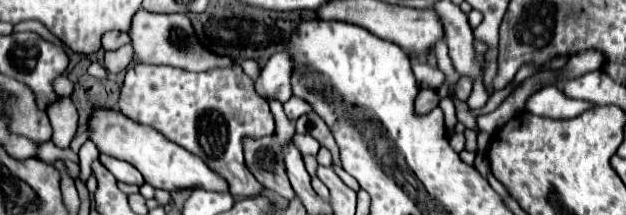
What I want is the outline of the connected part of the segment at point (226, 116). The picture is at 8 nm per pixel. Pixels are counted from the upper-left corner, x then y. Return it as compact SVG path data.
M231 62L225 68L211 68L205 72L187 72L173 66L143 66L135 64L127 70L125 82L121 86L121 98L119 108L125 116L139 120L145 126L157 128L163 136L167 136L171 142L183 146L191 154L199 156L207 166L211 166L213 172L217 172L221 178L225 178L229 186L231 196L257 196L263 192L263 186L255 180L255 176L247 170L243 160L243 138L261 138L271 136L275 132L273 114L269 110L269 104L255 94L253 80L243 72L239 62Z

